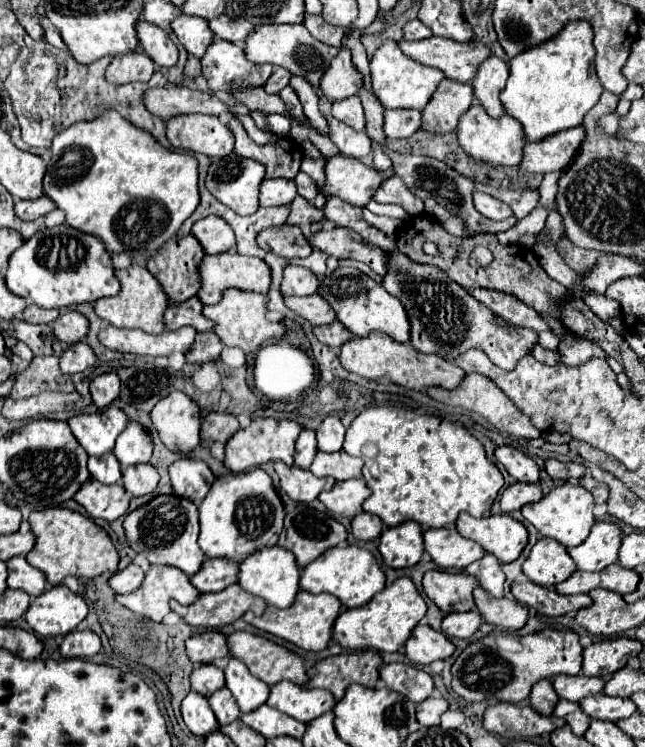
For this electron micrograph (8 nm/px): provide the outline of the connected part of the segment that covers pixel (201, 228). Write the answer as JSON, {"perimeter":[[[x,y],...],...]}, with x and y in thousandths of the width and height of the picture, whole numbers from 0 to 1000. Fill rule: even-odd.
{"perimeter":[[[324,288],[318,293],[309,293],[299,301],[296,312],[315,328],[315,336],[321,341],[352,339],[364,331],[364,312],[352,301],[352,296],[336,288]]]}

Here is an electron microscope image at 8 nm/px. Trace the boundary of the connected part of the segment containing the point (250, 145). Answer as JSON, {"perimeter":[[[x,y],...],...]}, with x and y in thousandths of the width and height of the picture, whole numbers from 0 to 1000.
{"perimeter":[[[358,159],[352,165],[358,178],[364,181],[364,205],[377,207],[383,213],[395,213],[414,224],[414,240],[454,240],[464,232],[464,218],[470,213],[467,197],[448,186],[436,183],[429,191],[417,194],[395,194],[386,181],[380,178],[377,167],[371,159]]]}

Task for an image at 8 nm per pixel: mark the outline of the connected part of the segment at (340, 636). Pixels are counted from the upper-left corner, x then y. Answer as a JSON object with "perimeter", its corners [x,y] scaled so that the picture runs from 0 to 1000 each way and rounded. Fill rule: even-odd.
{"perimeter":[[[622,772],[603,786],[597,786],[588,797],[581,797],[569,810],[553,815],[535,815],[516,839],[516,855],[532,869],[578,869],[578,871],[597,871],[612,874],[628,858],[634,855],[643,837],[659,826],[662,810],[656,799],[647,794],[640,778],[634,772]]]}

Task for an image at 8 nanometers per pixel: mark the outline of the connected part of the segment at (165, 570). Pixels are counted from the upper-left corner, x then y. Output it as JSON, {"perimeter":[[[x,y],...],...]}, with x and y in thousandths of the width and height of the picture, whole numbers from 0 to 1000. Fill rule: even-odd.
{"perimeter":[[[234,756],[222,783],[200,797],[181,797],[181,805],[206,821],[247,834],[265,818],[265,802],[296,810],[309,797],[312,794],[296,783],[281,762],[262,756]]]}

